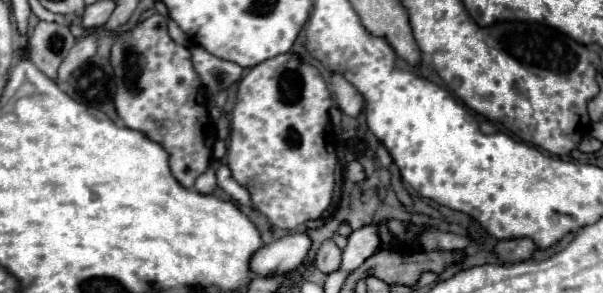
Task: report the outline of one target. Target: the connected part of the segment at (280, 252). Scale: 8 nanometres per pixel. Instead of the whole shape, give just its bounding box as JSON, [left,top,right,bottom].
[250,233,312,275]

